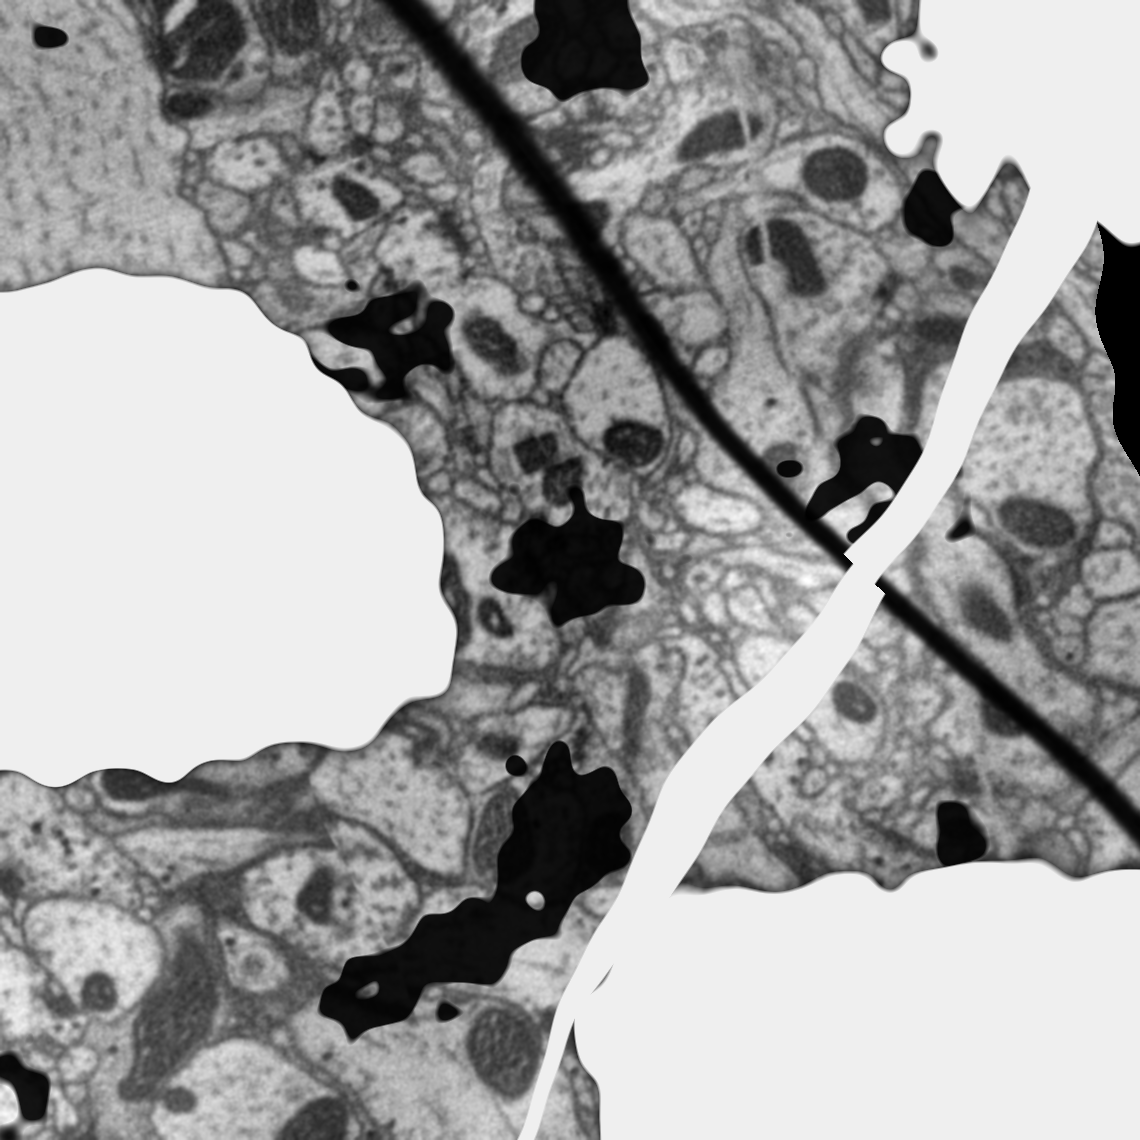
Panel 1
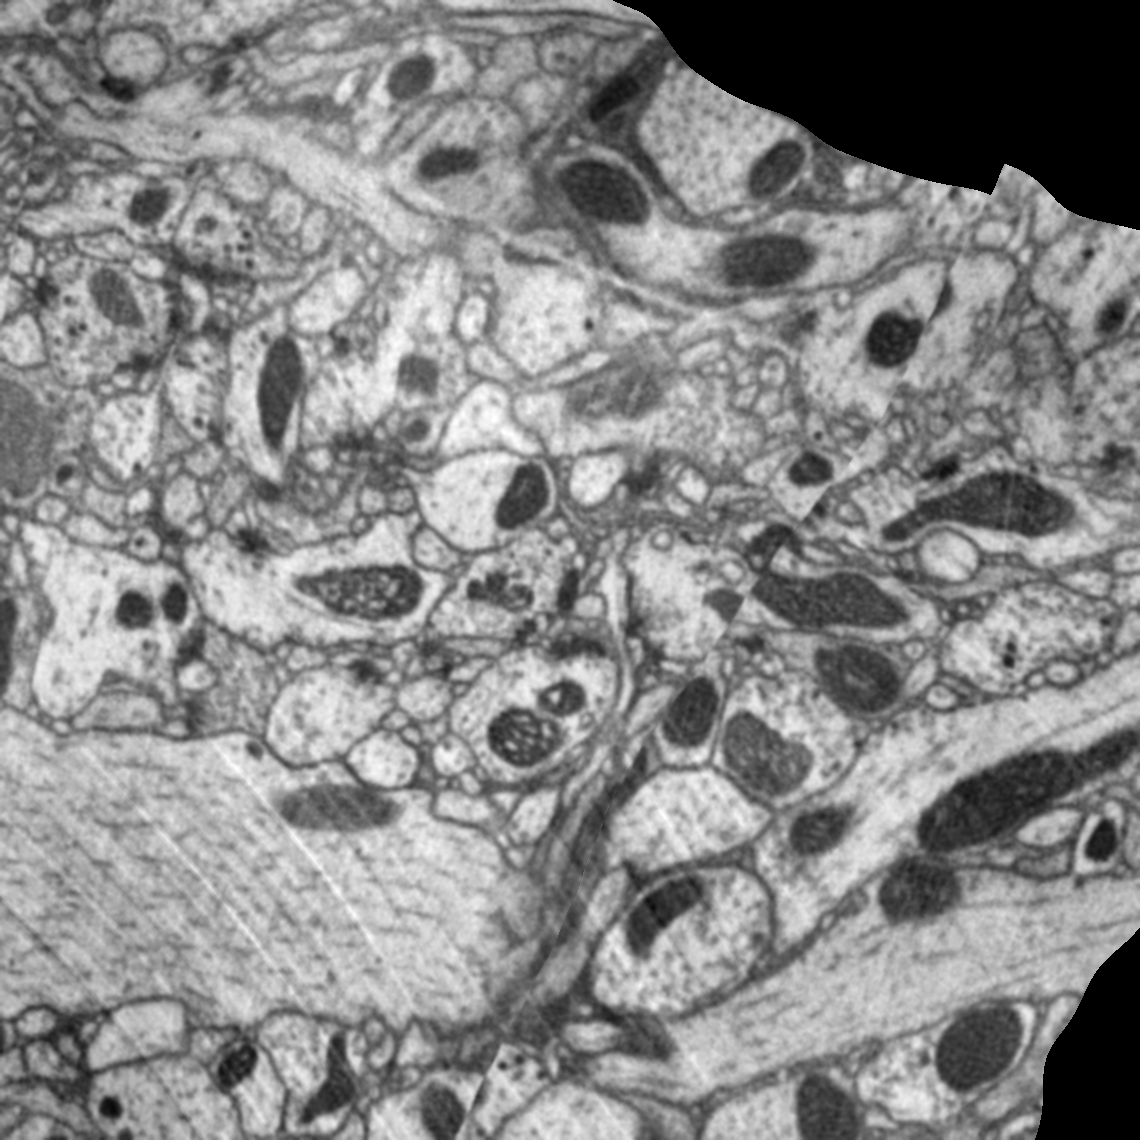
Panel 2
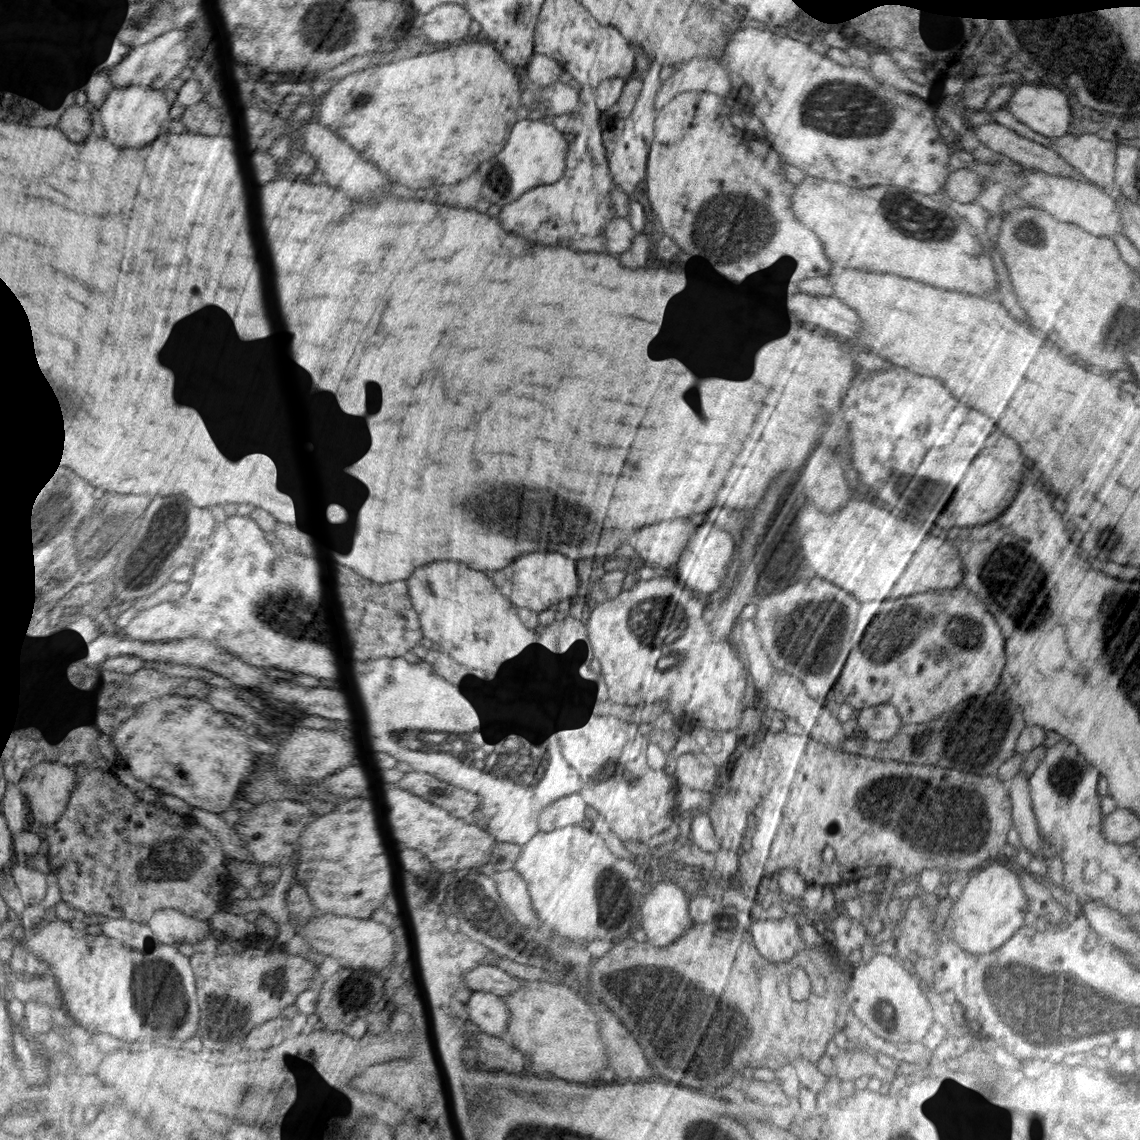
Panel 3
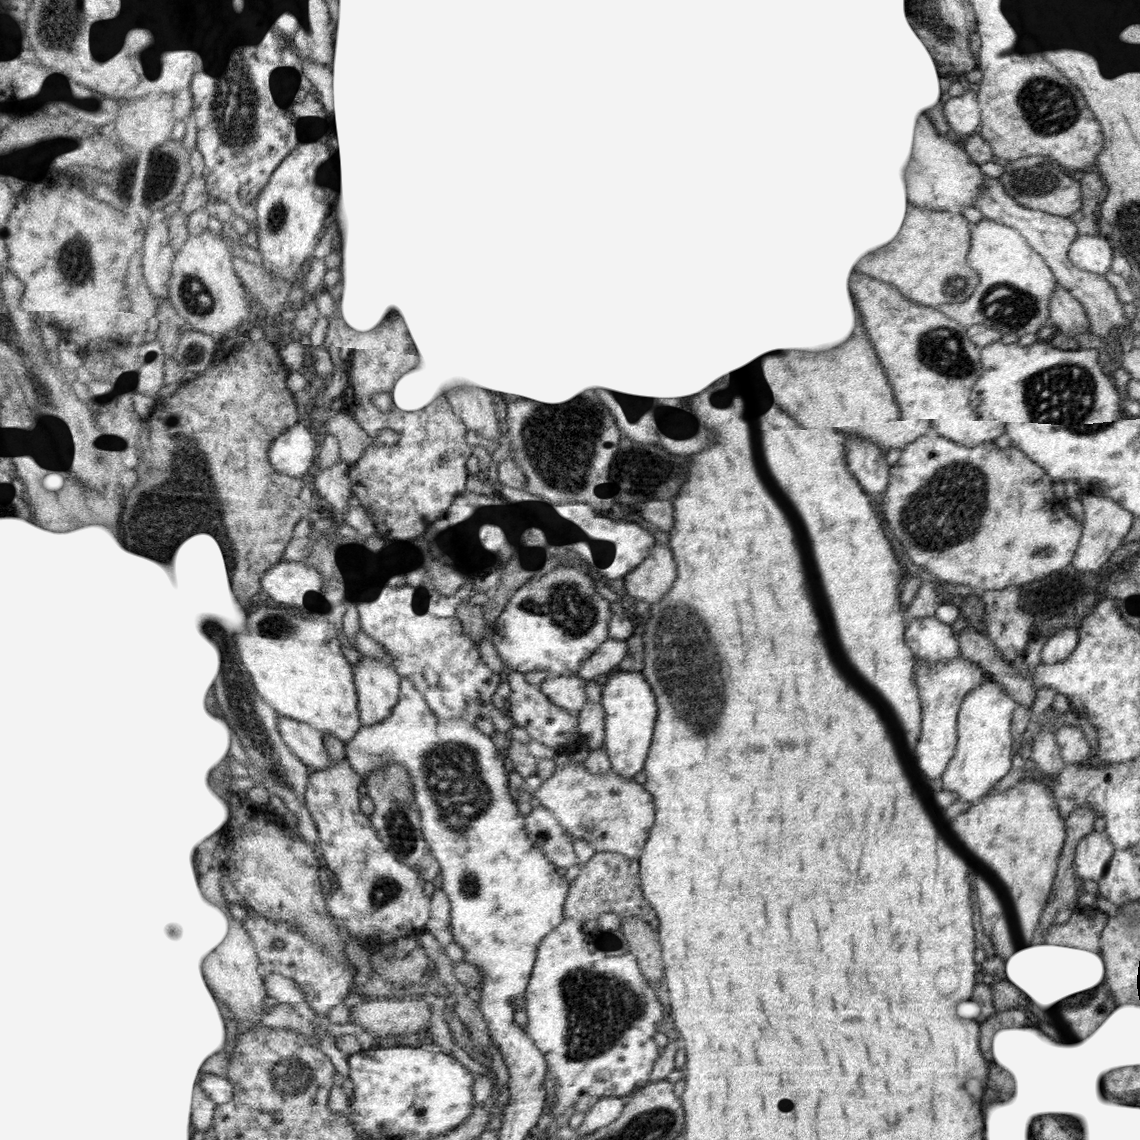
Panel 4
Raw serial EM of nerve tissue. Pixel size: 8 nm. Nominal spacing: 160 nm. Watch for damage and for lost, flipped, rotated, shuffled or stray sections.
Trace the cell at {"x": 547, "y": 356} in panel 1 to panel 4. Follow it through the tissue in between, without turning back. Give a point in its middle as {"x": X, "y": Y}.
{"x": 379, "y": 685}

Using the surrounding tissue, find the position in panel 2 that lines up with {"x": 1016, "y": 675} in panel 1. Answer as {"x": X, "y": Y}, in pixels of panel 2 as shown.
{"x": 864, "y": 253}

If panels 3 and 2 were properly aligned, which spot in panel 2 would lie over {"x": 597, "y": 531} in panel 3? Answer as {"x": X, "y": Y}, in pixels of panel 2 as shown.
{"x": 436, "y": 808}

